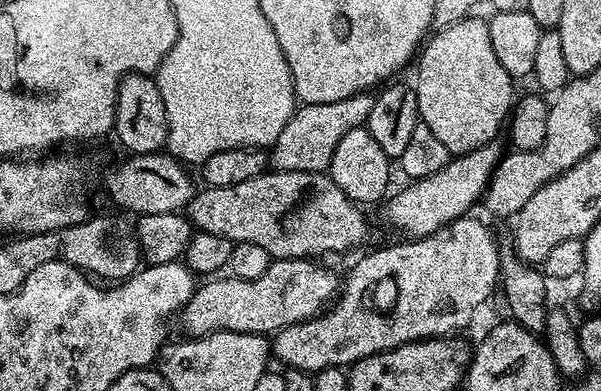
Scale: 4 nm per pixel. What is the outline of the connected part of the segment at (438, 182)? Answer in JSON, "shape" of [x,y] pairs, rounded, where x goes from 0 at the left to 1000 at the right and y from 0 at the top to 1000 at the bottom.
{"shape":[[[825,368],[789,379],[789,389],[747,402],[745,417],[729,440],[722,440],[722,450],[681,463],[672,471],[679,476],[669,478],[659,499],[654,494],[637,519],[641,563],[656,586],[667,588],[672,604],[691,614],[715,604],[742,573],[784,550],[785,524],[790,517],[797,519],[812,494],[812,468],[819,463],[819,445],[824,442],[834,402],[835,384],[830,384]]]}

